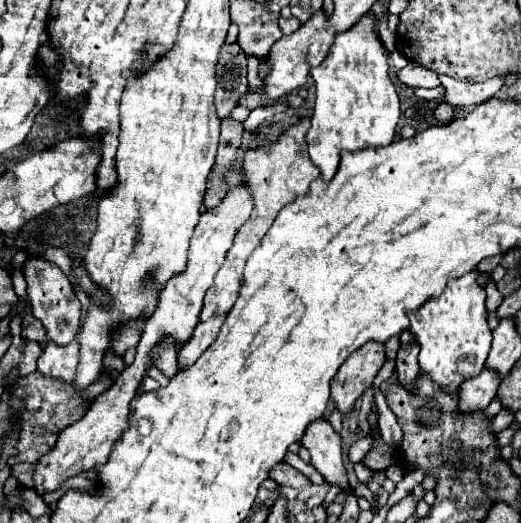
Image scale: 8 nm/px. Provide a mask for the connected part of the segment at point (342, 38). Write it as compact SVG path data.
M362 16L350 30L336 34L326 58L310 74L316 84L316 104L306 142L310 160L320 168L322 180L330 182L338 170L342 150L388 146L394 142L402 116L396 88L388 78L386 48L374 32L374 20Z

